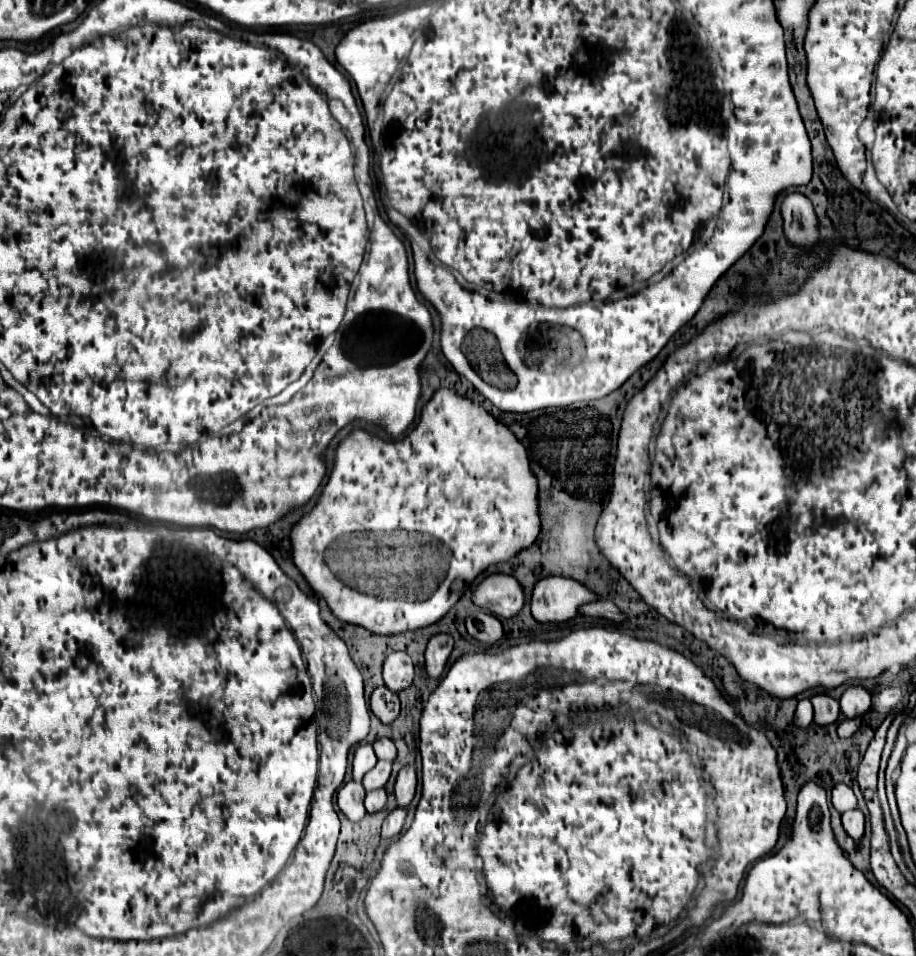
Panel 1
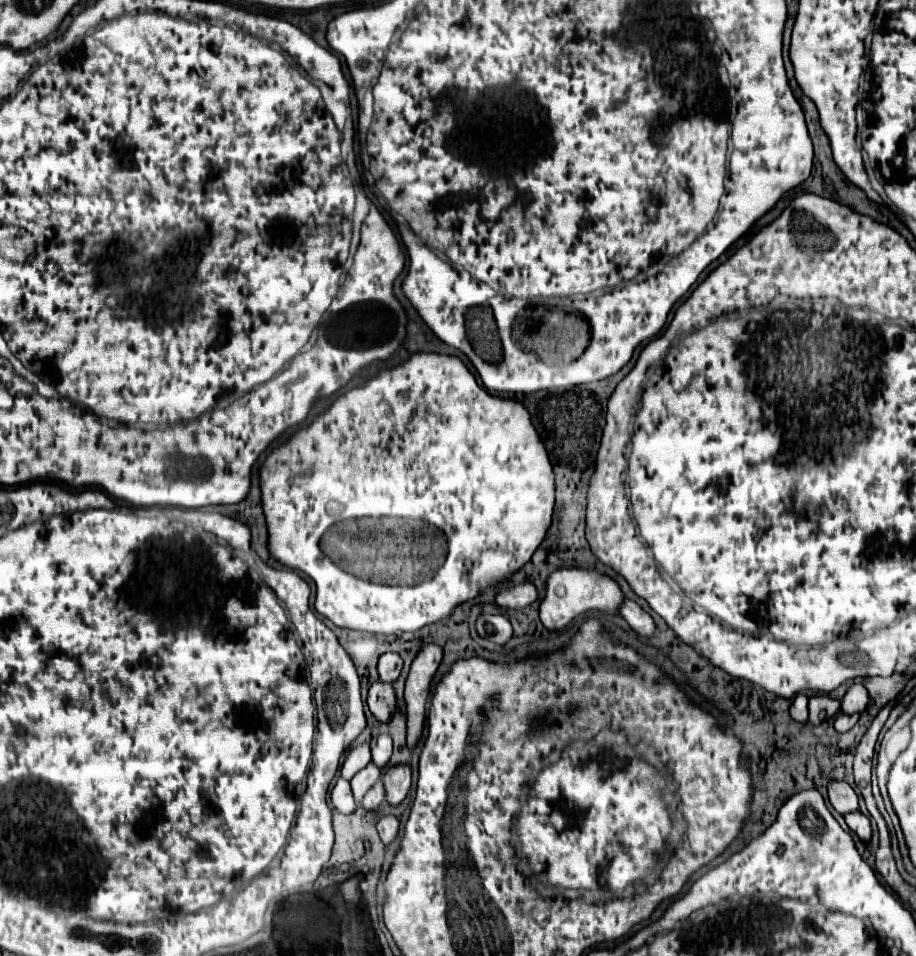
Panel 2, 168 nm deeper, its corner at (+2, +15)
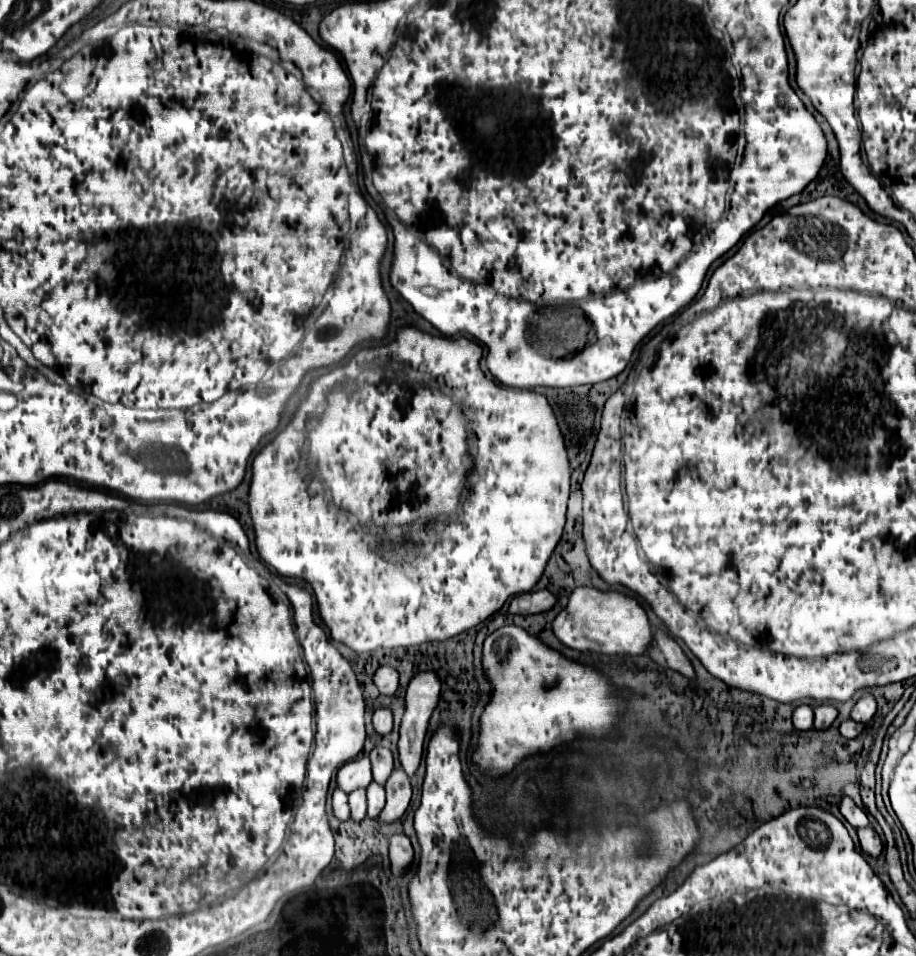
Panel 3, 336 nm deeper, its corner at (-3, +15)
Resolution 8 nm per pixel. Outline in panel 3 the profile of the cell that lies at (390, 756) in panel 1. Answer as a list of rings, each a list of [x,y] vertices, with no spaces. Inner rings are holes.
[[[374,747],[370,751],[370,763],[372,763],[372,777],[378,785],[386,785],[390,773],[392,773],[392,753],[386,747]]]

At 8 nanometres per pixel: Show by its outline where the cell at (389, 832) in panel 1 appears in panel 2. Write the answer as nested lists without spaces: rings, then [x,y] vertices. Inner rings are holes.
[[[385,815],[377,821],[377,831],[379,831],[379,837],[385,845],[389,845],[395,837],[397,837],[397,831],[399,831],[399,819],[395,815]]]

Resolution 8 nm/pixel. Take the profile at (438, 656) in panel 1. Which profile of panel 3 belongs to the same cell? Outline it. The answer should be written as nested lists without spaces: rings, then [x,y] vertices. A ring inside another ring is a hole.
[[[428,671],[428,673],[420,673],[416,675],[408,689],[406,689],[406,711],[402,717],[402,725],[400,725],[400,739],[398,739],[398,759],[402,769],[406,771],[408,777],[412,777],[422,761],[422,751],[424,751],[424,737],[428,731],[428,721],[438,705],[440,699],[440,681],[436,677],[436,673]]]

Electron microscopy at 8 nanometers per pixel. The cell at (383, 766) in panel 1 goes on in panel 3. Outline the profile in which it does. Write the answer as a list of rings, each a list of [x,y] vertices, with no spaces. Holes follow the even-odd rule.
[[[358,789],[350,793],[348,803],[350,803],[350,819],[354,823],[362,823],[366,819],[366,791]]]

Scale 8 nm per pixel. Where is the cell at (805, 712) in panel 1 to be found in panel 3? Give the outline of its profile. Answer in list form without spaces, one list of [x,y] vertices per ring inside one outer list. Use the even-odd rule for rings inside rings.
[[[798,705],[794,709],[794,715],[792,715],[792,723],[798,731],[808,731],[812,729],[812,723],[814,723],[814,713],[812,713],[812,707],[810,705]]]

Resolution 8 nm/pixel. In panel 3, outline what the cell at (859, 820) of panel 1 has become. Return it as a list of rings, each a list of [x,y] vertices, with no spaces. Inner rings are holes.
[[[872,827],[866,829],[858,829],[858,839],[860,839],[860,847],[864,853],[868,853],[870,857],[878,857],[884,849],[880,837],[876,835],[876,831]]]

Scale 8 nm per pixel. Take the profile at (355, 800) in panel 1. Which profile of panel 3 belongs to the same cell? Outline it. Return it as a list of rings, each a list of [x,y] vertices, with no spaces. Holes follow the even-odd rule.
[[[334,791],[332,795],[332,813],[338,821],[346,821],[350,819],[350,807],[348,807],[348,795],[342,791]]]

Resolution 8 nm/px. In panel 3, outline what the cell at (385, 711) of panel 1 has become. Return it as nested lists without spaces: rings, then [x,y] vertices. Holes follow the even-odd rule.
[[[376,709],[374,717],[372,717],[372,725],[374,725],[374,731],[378,735],[388,735],[392,731],[392,713],[390,713],[390,709]]]

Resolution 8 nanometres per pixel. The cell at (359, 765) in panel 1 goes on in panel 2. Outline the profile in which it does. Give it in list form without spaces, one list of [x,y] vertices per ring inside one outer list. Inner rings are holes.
[[[359,743],[355,745],[347,755],[345,755],[345,761],[341,765],[341,777],[345,779],[351,779],[357,771],[361,771],[367,763],[371,761],[371,747],[369,743]]]

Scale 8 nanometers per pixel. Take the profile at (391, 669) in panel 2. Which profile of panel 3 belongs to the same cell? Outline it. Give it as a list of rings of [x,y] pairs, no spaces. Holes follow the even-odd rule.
[[[388,665],[378,667],[378,671],[374,673],[374,685],[382,695],[392,695],[398,689],[398,671]]]

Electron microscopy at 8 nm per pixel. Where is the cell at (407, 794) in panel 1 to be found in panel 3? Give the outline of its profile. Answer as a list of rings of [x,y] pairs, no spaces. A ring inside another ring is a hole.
[[[394,769],[388,783],[386,783],[386,805],[380,813],[380,821],[382,823],[394,823],[398,821],[412,797],[412,785],[410,779],[406,777],[406,773],[402,773],[402,769]]]

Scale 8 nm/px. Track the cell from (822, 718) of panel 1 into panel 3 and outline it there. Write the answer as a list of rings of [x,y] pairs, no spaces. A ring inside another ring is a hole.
[[[818,705],[816,709],[814,709],[814,727],[816,729],[828,729],[832,723],[834,723],[834,719],[838,717],[838,711],[836,711],[836,707],[832,707],[832,705]]]

